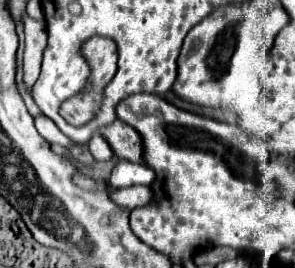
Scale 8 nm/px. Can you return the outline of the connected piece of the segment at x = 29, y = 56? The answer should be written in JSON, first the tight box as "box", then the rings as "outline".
{"box":[24,16,46,92],"outline":[[[24,16],[24,32],[26,32],[26,46],[24,46],[24,86],[28,92],[32,92],[34,82],[40,74],[40,62],[42,52],[46,48],[46,24],[32,20],[30,16]]]}

